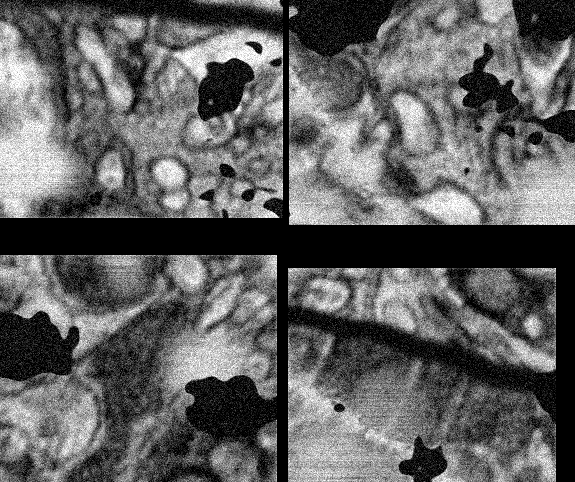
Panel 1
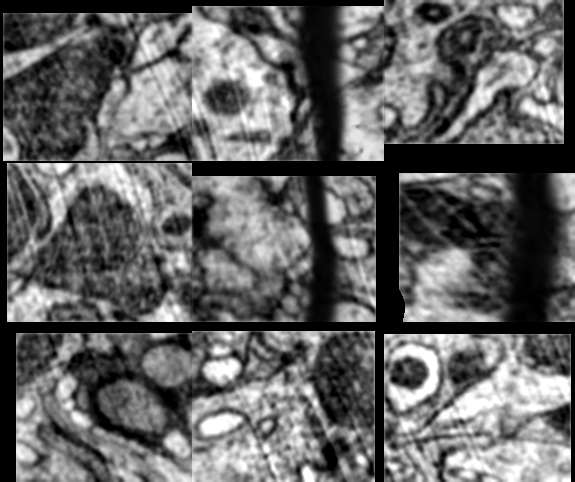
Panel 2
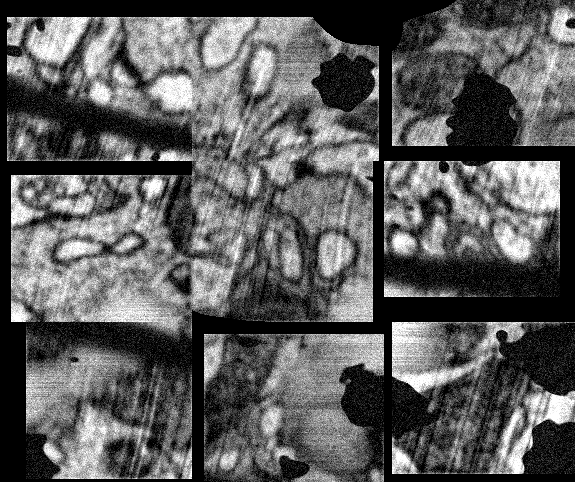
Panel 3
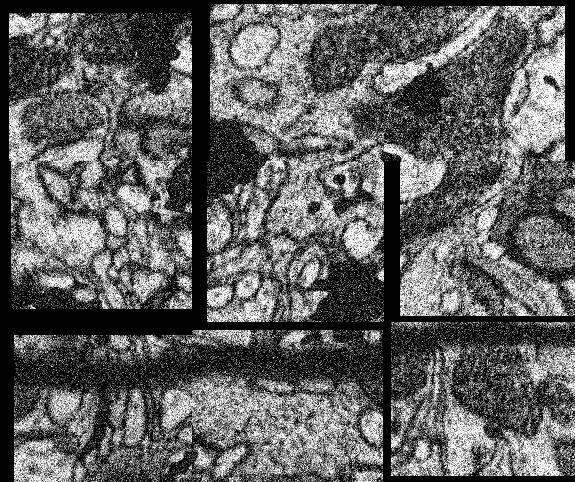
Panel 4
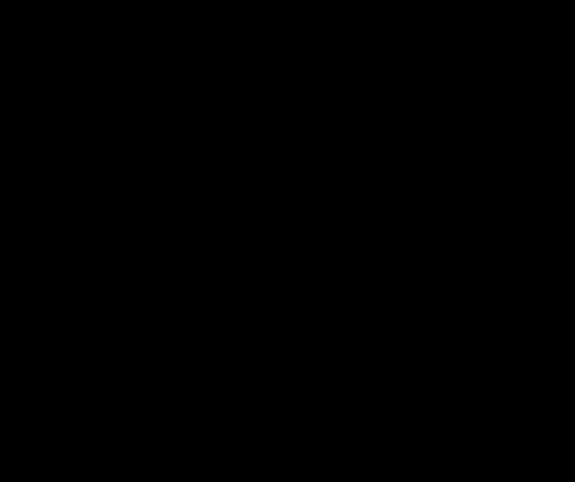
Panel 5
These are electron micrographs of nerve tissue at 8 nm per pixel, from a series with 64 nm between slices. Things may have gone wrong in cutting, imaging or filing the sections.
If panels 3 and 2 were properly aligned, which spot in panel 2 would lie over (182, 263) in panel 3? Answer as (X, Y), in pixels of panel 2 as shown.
(336, 434)

